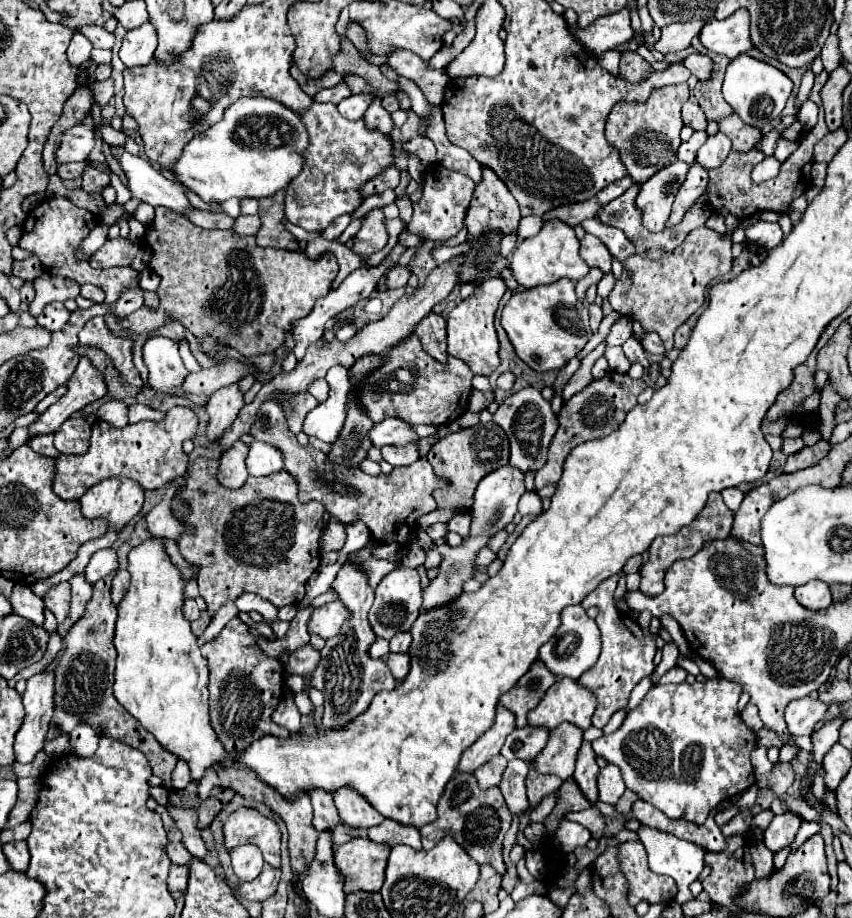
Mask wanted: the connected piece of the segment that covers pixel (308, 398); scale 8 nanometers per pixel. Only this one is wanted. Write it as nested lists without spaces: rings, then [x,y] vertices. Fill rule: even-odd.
[[[303,393],[303,395],[295,395],[295,399],[291,399],[291,403],[279,403],[281,409],[285,411],[287,419],[289,419],[289,429],[293,435],[297,435],[301,431],[301,425],[303,425],[303,419],[305,415],[317,407],[317,399],[311,395],[311,393]]]

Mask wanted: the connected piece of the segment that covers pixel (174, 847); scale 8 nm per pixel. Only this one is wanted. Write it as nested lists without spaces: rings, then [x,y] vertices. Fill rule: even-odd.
[[[169,843],[167,845],[167,855],[175,865],[189,865],[191,859],[193,859],[183,843]]]

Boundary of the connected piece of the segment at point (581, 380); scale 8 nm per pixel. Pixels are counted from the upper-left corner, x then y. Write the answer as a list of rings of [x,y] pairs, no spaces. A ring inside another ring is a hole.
[[[601,343],[597,349],[593,349],[593,351],[585,357],[585,361],[581,361],[579,371],[569,379],[569,383],[565,385],[565,389],[563,389],[563,393],[561,393],[563,401],[569,401],[579,389],[583,389],[583,387],[593,379],[593,377],[591,377],[591,367],[593,367],[593,363],[595,363],[599,357],[603,357],[603,353],[605,353],[605,343]]]

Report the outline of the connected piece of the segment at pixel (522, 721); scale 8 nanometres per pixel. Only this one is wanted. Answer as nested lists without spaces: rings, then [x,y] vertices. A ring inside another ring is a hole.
[[[535,661],[527,675],[519,679],[519,683],[507,691],[501,699],[499,705],[507,707],[509,711],[515,711],[517,717],[517,727],[527,725],[527,713],[537,707],[545,691],[557,681],[557,675],[547,671],[547,665],[543,661]]]

